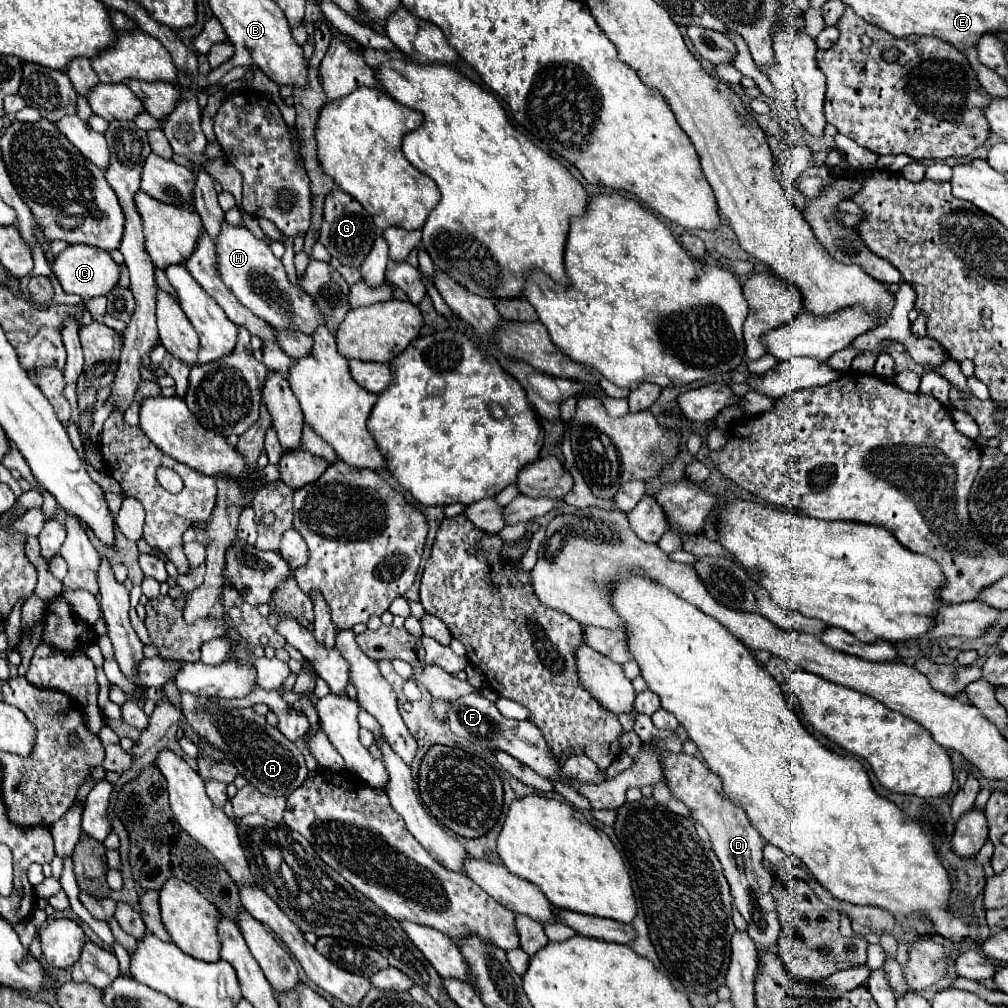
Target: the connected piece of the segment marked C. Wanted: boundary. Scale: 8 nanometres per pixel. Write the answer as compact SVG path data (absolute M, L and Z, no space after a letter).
M68 245L54 261L52 261L52 273L58 277L62 283L62 289L66 293L80 295L82 299L92 299L96 295L106 295L112 287L118 285L120 269L112 261L112 257L98 249L98 247L88 247L88 245Z

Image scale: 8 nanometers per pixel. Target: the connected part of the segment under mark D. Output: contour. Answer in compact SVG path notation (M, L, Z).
M658 751L660 761L664 763L664 781L674 799L682 801L690 809L690 817L700 823L712 841L714 853L722 863L724 875L730 883L732 899L736 909L748 923L748 933L754 939L758 949L770 949L780 935L780 923L776 915L776 903L772 899L772 873L762 865L762 847L764 841L756 829L748 823L748 817L742 807L736 807L722 791L720 779L706 767L706 763L694 755Z

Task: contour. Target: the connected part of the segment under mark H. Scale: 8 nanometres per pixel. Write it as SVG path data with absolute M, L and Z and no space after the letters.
M222 221L216 237L216 263L220 279L236 295L236 299L254 315L268 321L274 329L298 329L306 335L312 335L316 327L324 323L324 315L316 301L288 281L282 261L274 257L268 245L256 239L246 227L236 227L228 221Z

